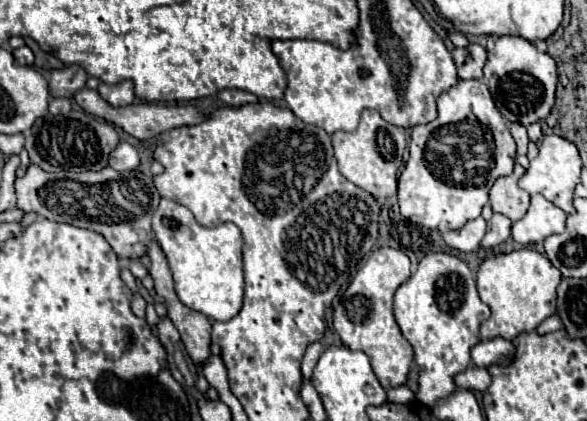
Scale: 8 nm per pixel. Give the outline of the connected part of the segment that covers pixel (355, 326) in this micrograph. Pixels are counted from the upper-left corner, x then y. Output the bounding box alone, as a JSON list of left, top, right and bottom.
[334,247,414,389]

